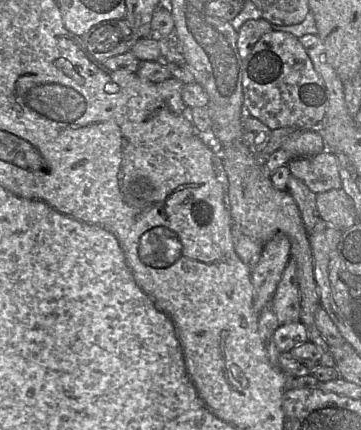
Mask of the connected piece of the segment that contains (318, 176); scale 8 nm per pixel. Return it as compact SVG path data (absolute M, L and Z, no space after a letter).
M326 150L313 156L291 158L287 167L292 176L301 180L315 194L342 187L337 158Z

